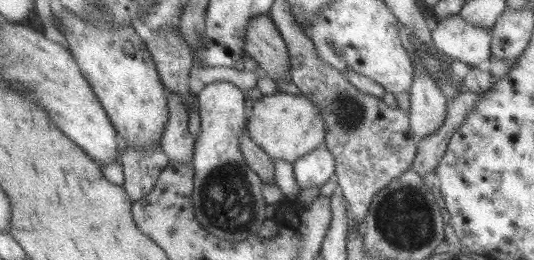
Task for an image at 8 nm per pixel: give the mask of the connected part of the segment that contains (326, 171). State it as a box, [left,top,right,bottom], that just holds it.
[293,144,335,189]

